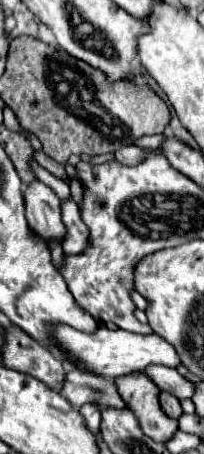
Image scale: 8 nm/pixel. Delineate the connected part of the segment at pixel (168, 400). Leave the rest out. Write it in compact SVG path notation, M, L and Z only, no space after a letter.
M162 391L162 393L160 393L160 407L162 407L162 409L164 409L164 413L166 413L168 417L172 417L172 419L178 419L178 417L182 415L180 401L178 401L174 395L166 393L166 391Z

